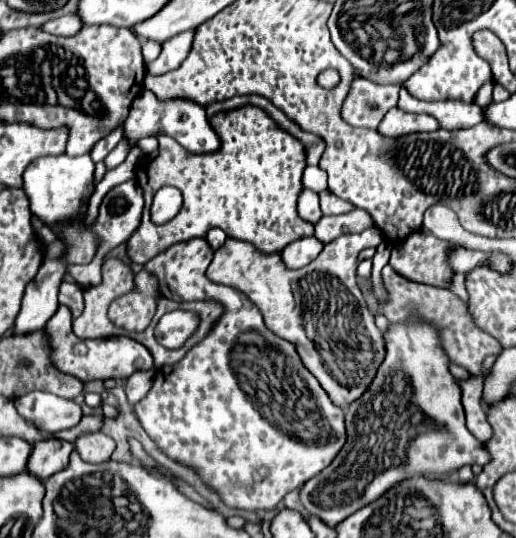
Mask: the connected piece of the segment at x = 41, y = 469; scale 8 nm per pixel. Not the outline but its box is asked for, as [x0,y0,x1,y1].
[27,437,75,479]

